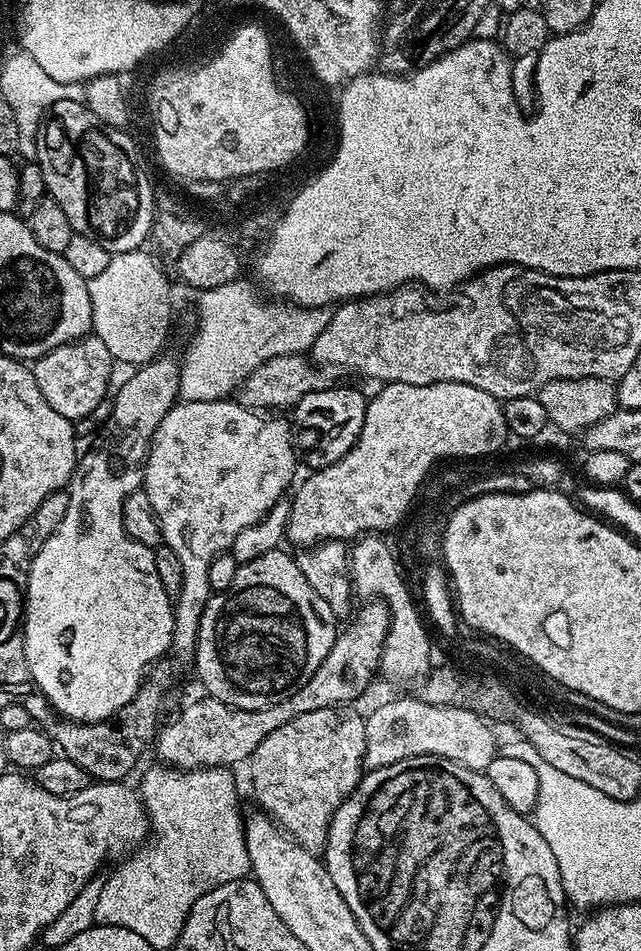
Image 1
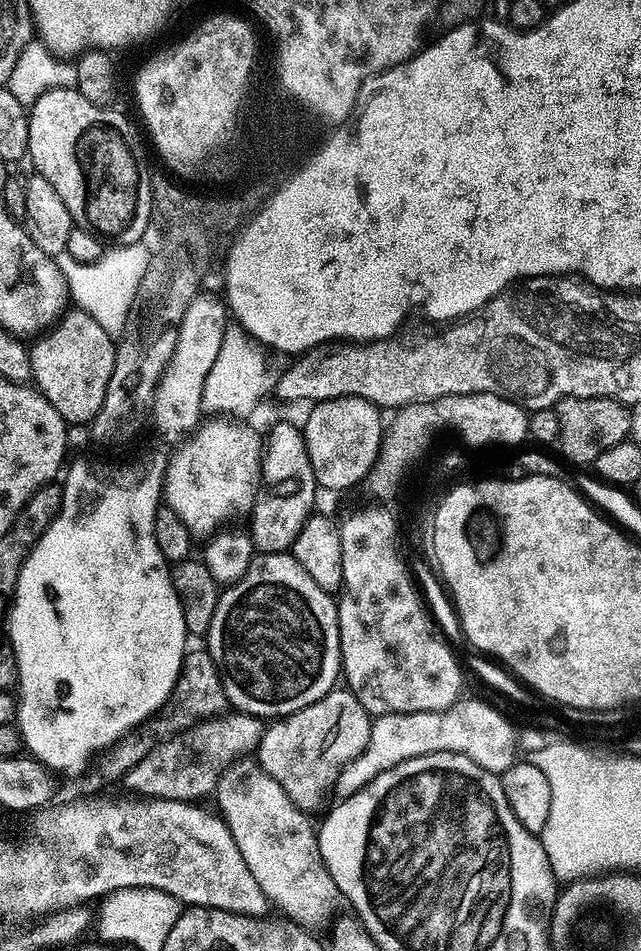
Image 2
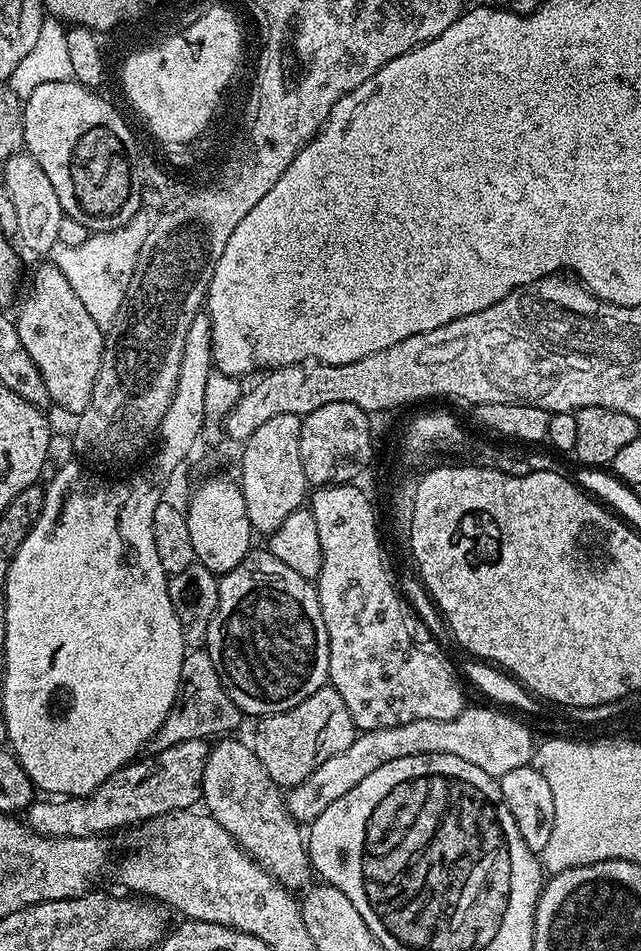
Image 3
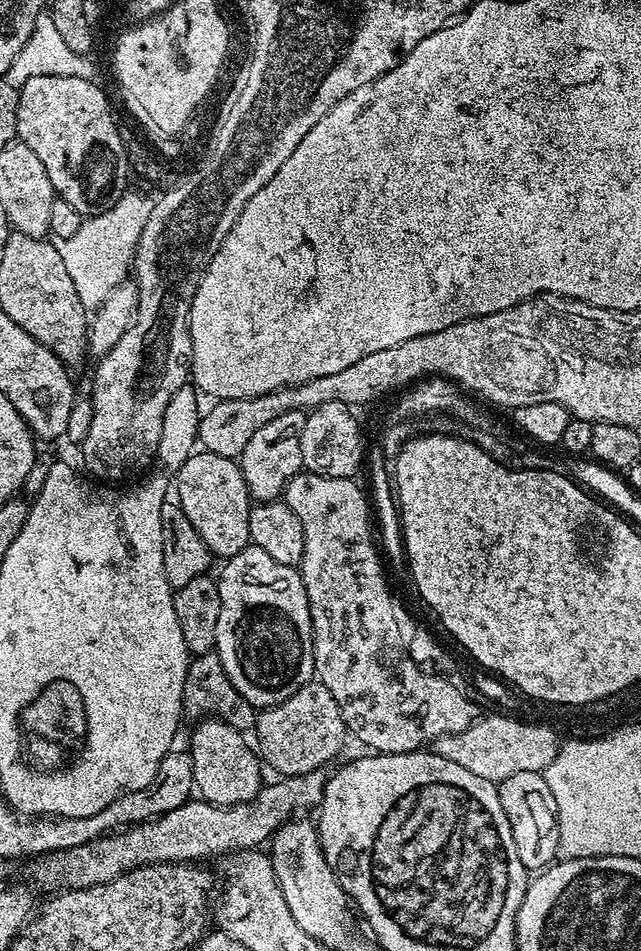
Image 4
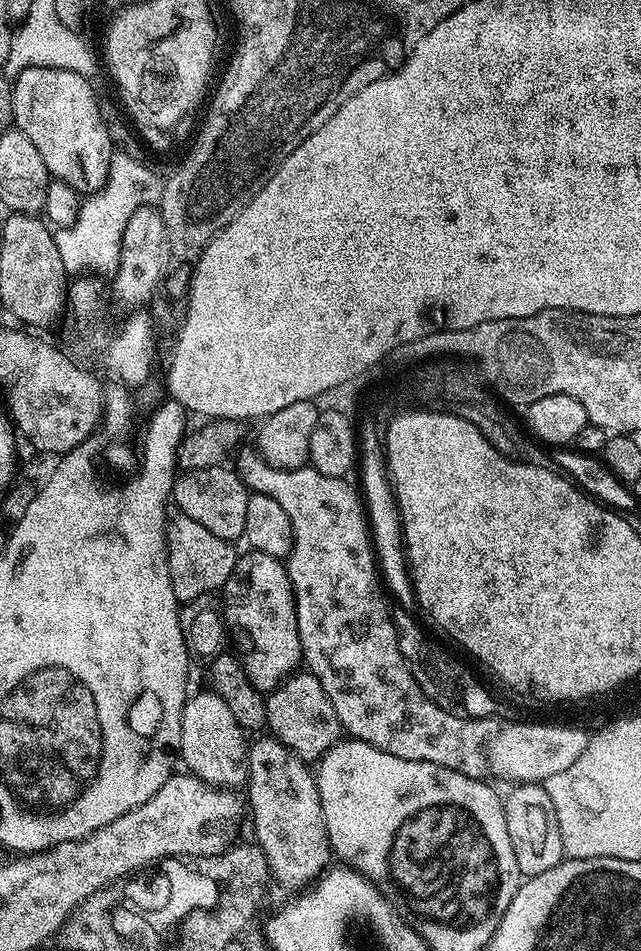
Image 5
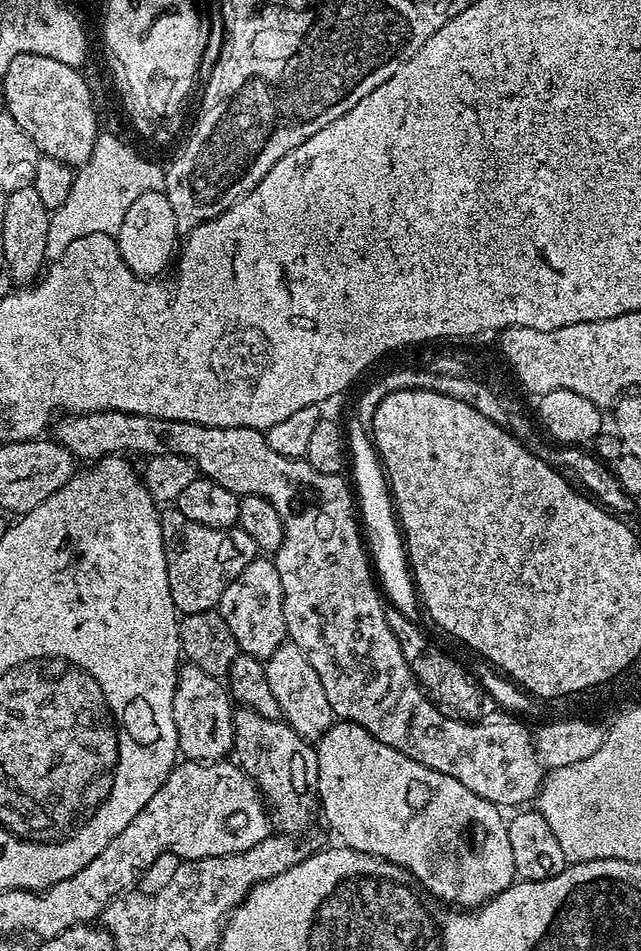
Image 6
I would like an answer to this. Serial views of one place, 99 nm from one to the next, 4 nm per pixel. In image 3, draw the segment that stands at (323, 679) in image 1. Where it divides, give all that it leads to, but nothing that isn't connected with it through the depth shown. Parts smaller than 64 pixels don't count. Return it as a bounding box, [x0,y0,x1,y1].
[22,740,210,840]

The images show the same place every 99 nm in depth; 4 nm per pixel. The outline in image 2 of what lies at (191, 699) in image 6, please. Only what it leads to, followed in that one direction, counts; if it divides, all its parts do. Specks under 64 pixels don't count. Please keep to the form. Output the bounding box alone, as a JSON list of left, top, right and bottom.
[214,758,338,930]

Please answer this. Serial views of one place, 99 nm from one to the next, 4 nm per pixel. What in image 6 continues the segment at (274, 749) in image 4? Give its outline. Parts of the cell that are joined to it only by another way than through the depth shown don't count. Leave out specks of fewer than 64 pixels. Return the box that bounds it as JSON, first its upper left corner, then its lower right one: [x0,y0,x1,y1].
[264,642,334,742]

